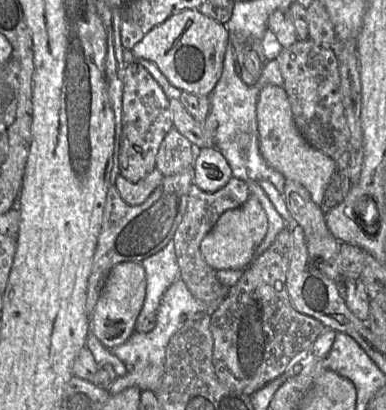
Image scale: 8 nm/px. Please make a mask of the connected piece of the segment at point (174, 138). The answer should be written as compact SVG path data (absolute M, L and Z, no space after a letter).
M176 128L164 136L156 154L155 166L163 176L170 176L193 167L197 147Z

